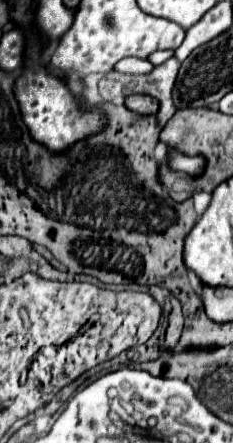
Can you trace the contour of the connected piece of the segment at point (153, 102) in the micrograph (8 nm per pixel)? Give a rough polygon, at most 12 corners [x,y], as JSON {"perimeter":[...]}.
{"perimeter":[[133,95],[125,105],[141,115],[157,115],[159,101]]}

